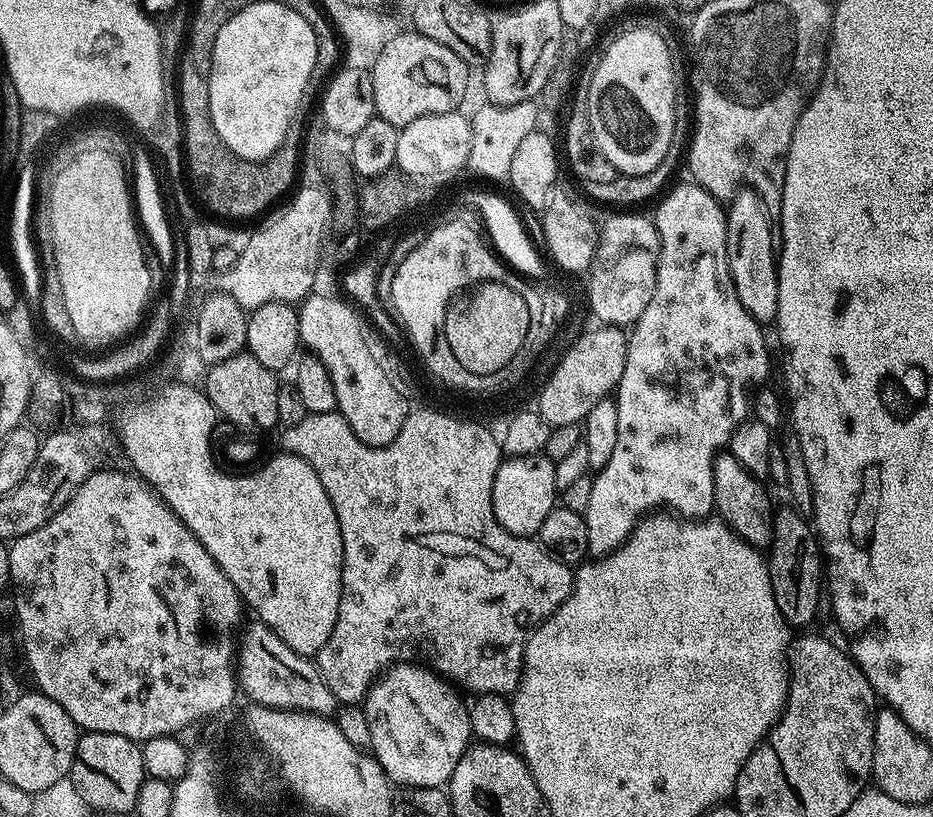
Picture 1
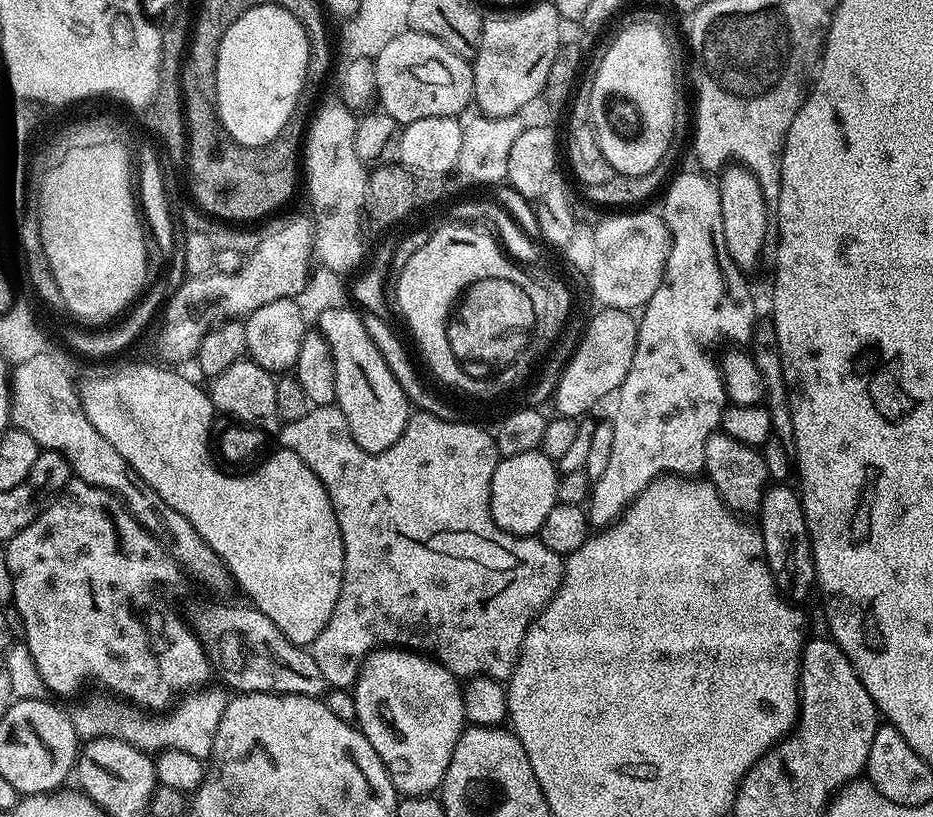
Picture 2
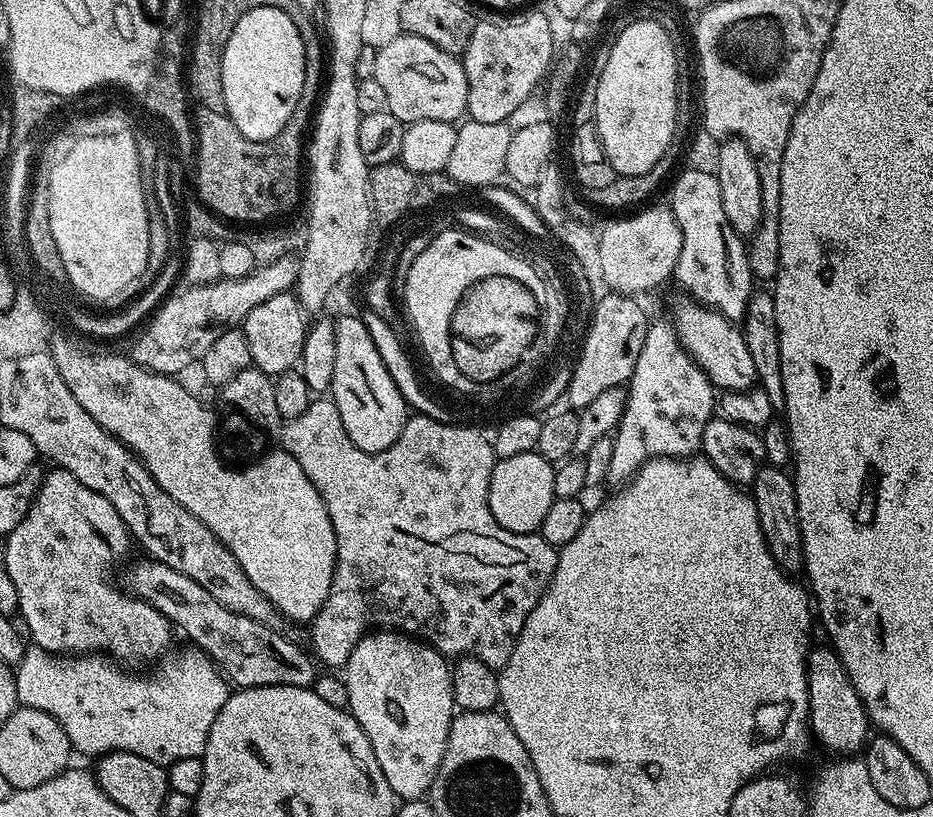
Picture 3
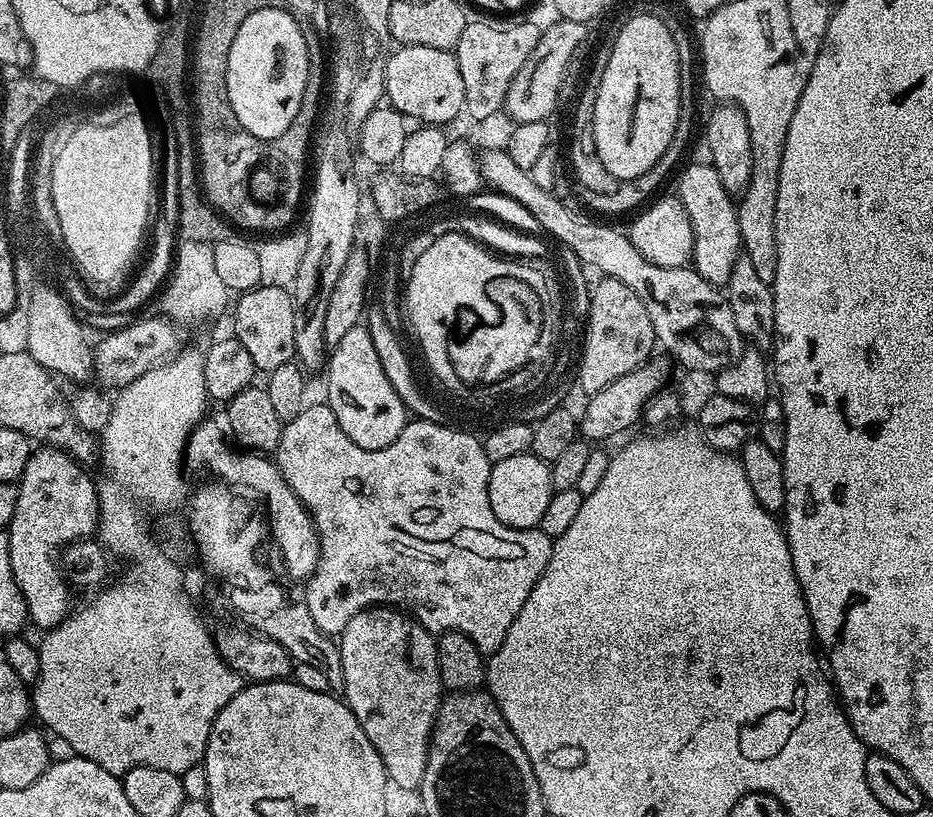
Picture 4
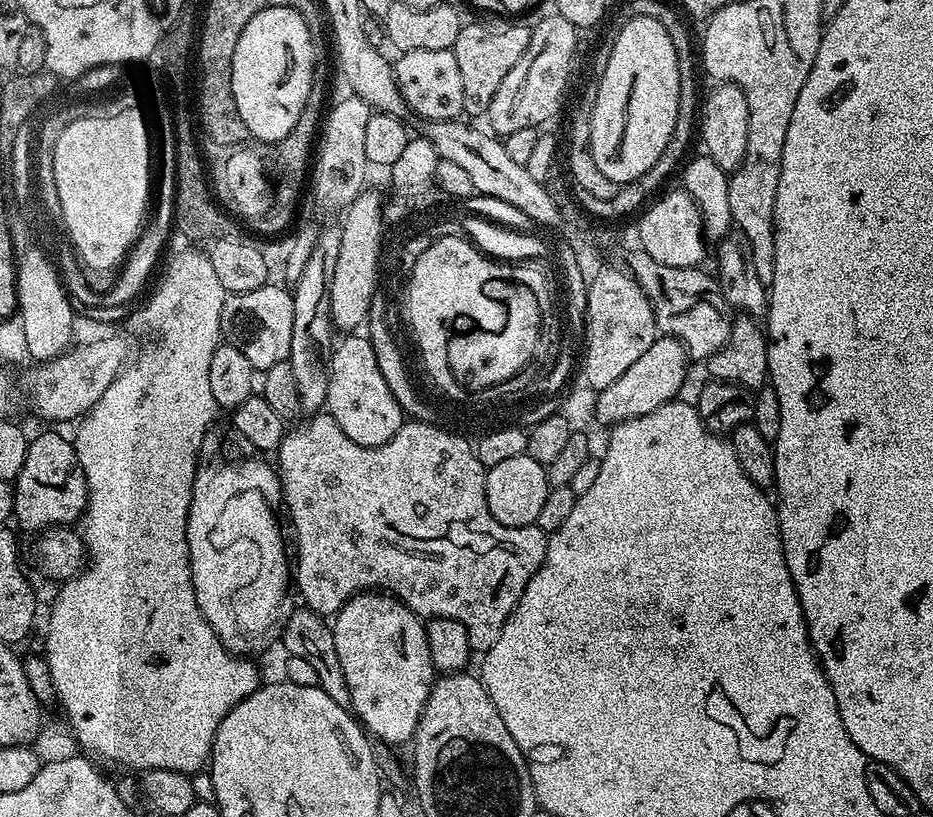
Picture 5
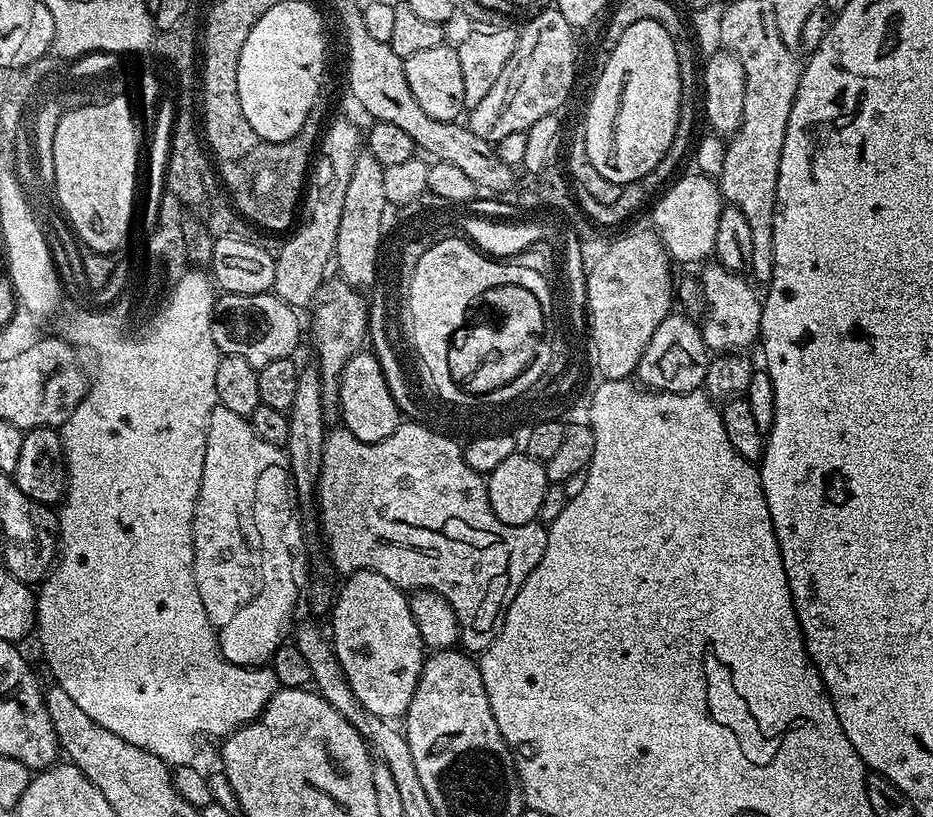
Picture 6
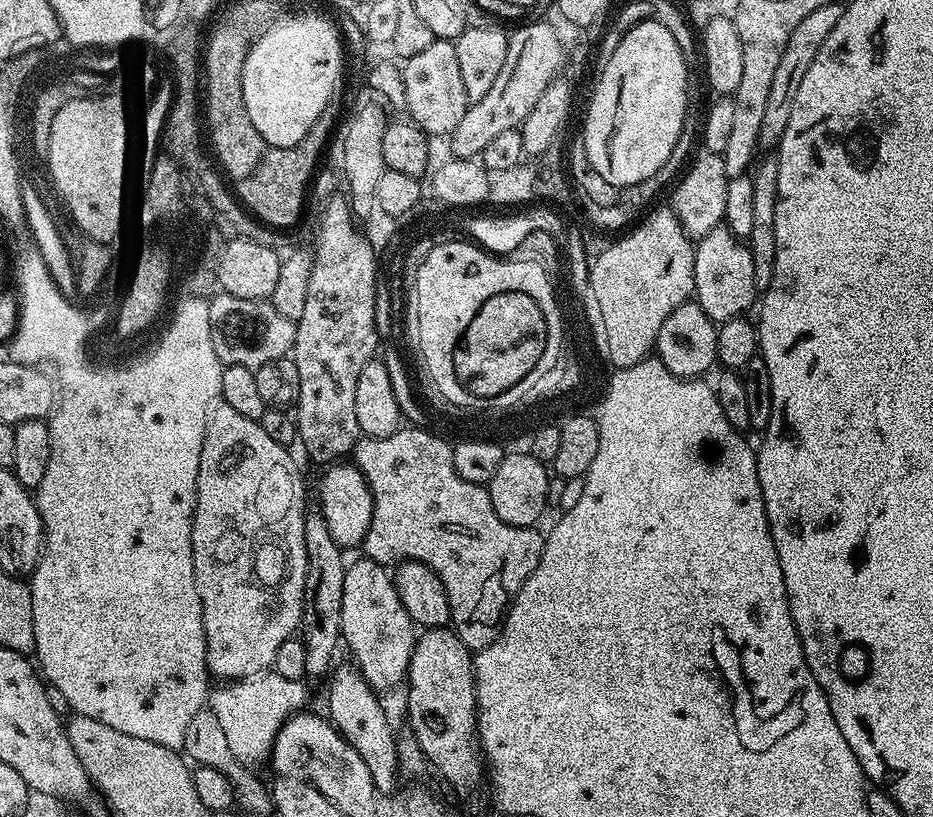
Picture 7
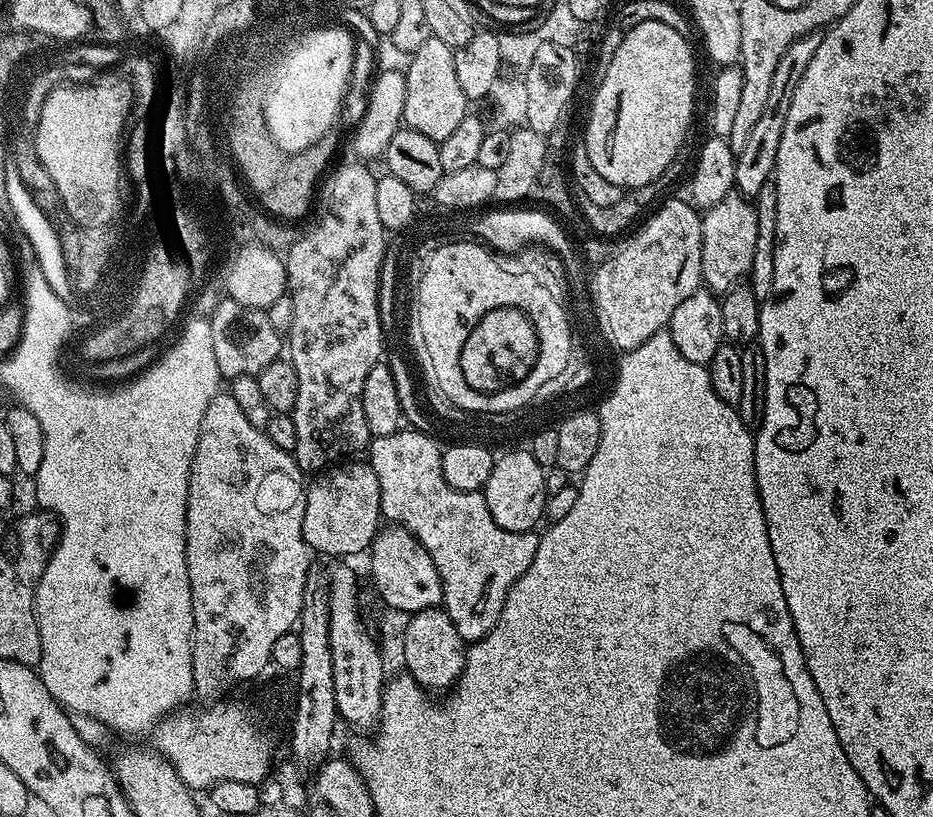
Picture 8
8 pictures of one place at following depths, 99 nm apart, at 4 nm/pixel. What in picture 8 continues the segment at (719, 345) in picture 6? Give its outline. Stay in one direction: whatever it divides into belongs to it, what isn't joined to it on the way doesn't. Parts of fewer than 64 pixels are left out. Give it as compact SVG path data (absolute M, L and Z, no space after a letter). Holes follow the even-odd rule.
M730 194L702 216L702 284L713 294L735 288L751 273L754 246L758 246L758 214L749 197Z

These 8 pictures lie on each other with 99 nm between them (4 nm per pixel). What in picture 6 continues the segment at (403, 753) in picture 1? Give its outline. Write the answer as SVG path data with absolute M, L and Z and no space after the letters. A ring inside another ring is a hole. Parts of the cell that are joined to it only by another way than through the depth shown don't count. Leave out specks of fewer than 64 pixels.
M374 570L351 573L345 580L330 609L330 639L340 669L358 702L370 714L395 721L407 712L426 659L416 614L410 610L405 589L394 586L390 578L382 578Z

